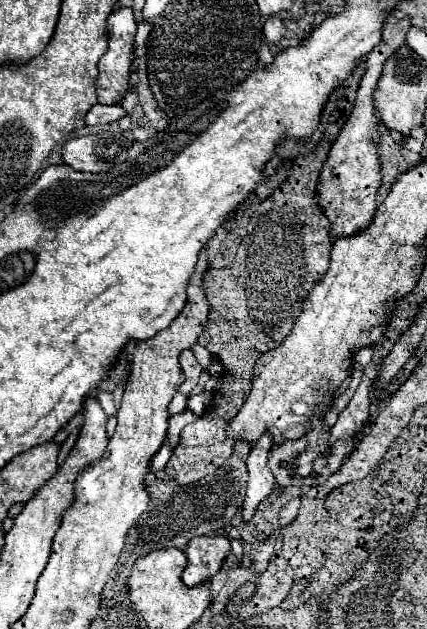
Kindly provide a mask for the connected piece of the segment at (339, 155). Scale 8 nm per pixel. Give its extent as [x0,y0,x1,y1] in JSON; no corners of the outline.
[317,18,411,238]

